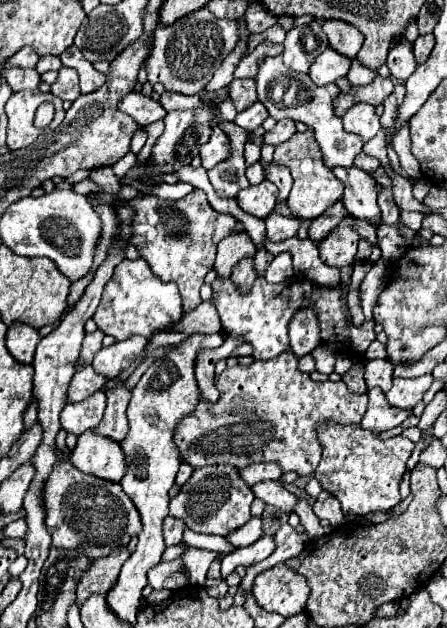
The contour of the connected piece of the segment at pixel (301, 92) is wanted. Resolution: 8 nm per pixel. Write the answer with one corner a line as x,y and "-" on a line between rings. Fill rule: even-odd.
281,54
273,58
265,58
265,62
259,66
257,74
257,94
259,102
265,104
269,116
275,120
291,118
295,122
303,122
315,130
315,140
321,146
325,164
329,168
351,168
353,158
361,152
363,142
359,136
349,134
341,126
341,118
335,116
333,112
333,102
341,90
335,84
327,86
315,86
307,74
299,74
283,64

